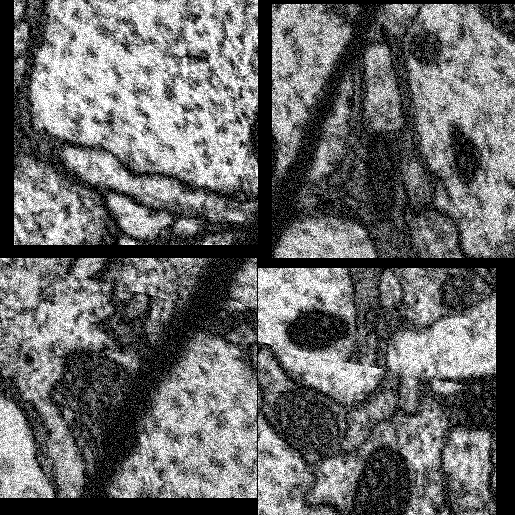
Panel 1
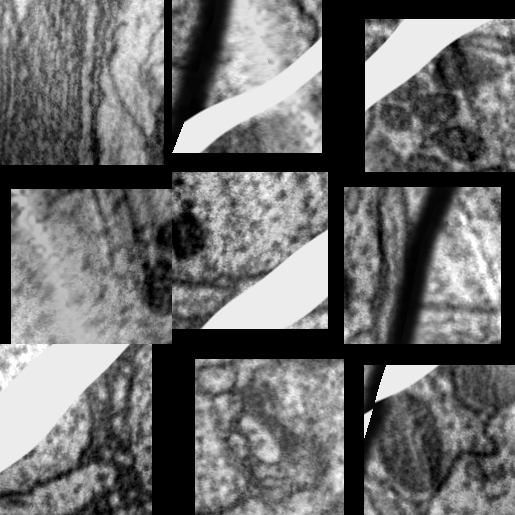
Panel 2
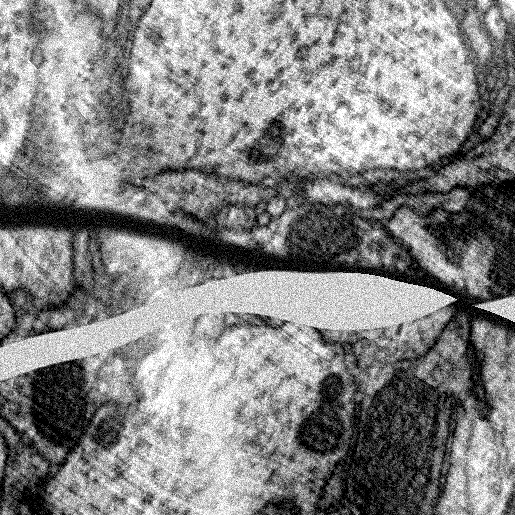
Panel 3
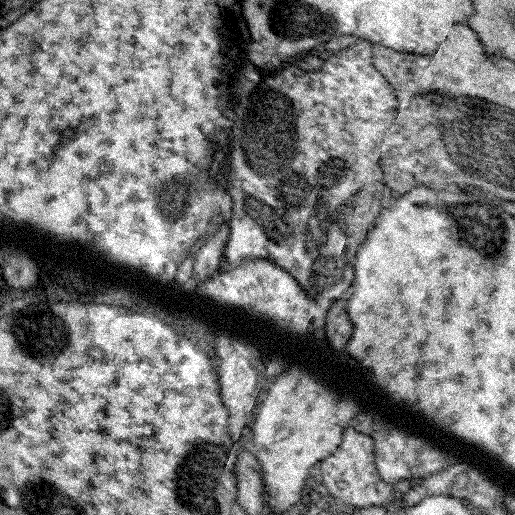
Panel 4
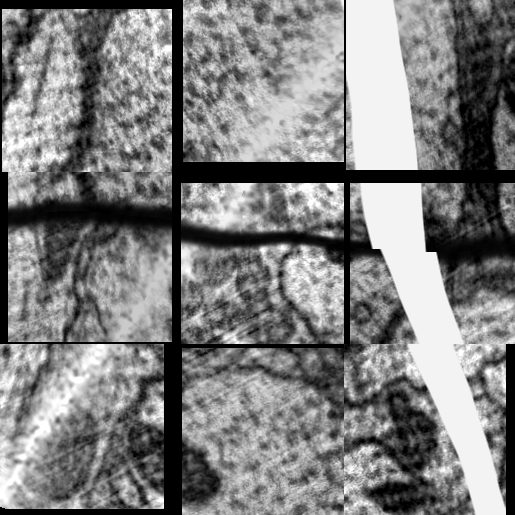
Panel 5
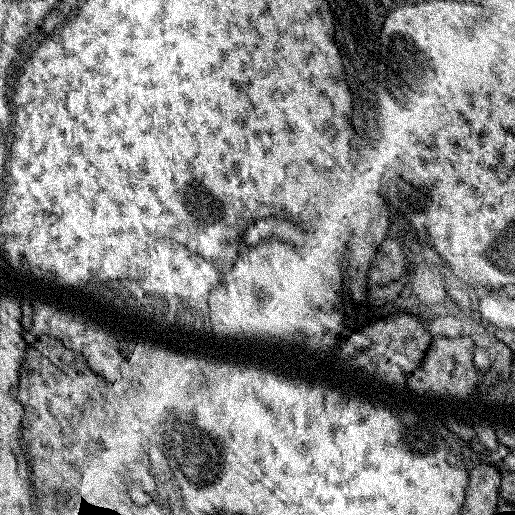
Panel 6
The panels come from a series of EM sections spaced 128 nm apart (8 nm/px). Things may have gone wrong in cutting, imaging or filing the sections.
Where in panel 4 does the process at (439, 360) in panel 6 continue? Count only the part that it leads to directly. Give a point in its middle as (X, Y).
(351, 473)

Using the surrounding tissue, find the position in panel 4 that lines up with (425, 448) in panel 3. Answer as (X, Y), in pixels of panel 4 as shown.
(497, 122)

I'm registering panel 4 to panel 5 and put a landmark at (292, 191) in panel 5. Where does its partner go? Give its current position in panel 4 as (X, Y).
(157, 238)

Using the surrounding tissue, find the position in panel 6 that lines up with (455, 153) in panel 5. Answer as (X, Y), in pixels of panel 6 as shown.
(331, 143)

